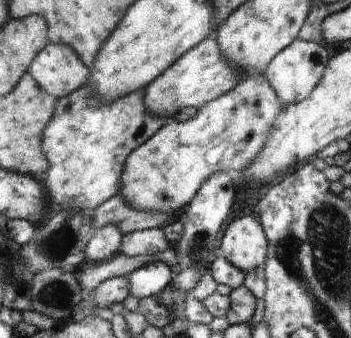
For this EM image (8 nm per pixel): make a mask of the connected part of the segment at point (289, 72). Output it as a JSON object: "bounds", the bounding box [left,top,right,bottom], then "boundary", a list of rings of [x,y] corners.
{"bounds":[264,39,329,106],"boundary":[[[297,39],[275,57],[264,74],[271,82],[272,88],[279,94],[280,100],[287,106],[309,97],[319,83],[327,63],[329,63],[329,54],[325,47],[318,43]]]}

